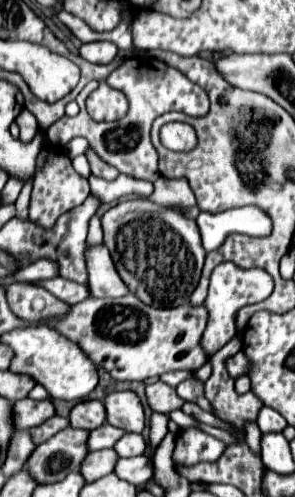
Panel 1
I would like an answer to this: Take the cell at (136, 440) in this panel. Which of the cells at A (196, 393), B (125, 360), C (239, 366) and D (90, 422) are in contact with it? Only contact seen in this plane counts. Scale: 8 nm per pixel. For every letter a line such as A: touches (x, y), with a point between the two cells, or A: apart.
A: apart
B: apart
C: apart
D: apart

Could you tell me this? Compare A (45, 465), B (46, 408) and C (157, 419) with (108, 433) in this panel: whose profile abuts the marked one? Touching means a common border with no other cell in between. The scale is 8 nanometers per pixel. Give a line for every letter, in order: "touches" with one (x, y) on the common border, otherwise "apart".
A: touches (86, 442)
B: apart
C: apart

